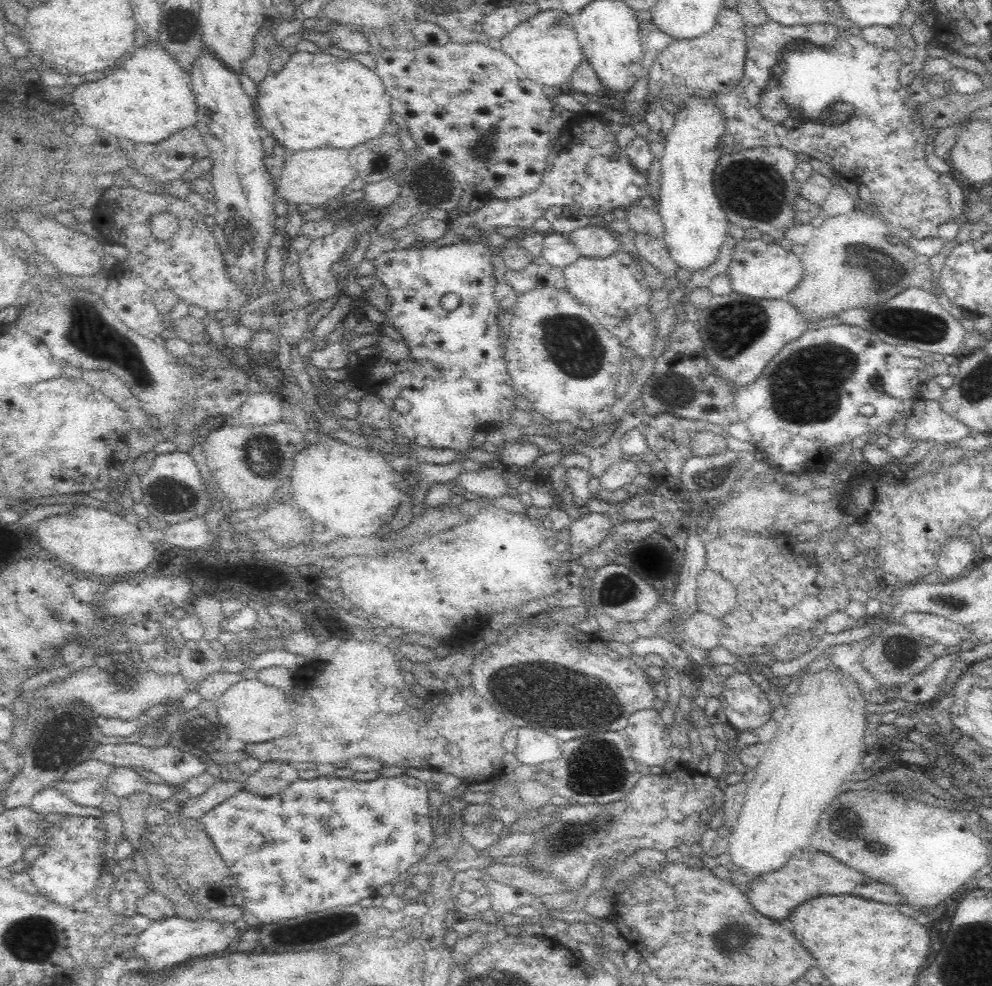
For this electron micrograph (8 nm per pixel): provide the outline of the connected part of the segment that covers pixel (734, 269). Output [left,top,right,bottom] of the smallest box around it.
[727,238,806,299]

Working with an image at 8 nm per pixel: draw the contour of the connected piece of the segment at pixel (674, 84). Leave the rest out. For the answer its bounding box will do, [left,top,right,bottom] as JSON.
[643,7,746,101]

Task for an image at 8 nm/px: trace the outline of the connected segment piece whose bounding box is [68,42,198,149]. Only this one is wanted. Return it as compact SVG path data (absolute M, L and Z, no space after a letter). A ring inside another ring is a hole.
M152 42L138 48L116 72L94 84L82 84L68 94L74 94L74 107L81 112L86 124L94 125L101 133L106 130L108 134L126 137L139 149L166 140L174 132L198 122L196 98L188 74L184 74L164 48Z

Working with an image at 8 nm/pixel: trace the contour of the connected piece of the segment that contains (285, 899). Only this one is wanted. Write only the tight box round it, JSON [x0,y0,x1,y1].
[200,773,441,924]

